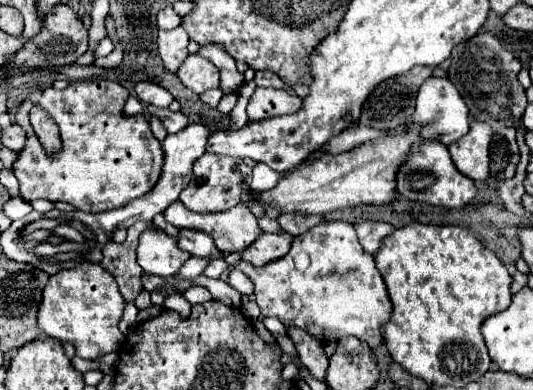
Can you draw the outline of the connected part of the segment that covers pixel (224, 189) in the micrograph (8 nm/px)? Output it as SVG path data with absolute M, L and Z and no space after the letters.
M204 153L200 161L194 165L194 175L184 193L180 193L182 203L196 211L196 213L214 213L214 211L228 211L240 203L244 191L250 189L252 183L252 169L240 157L224 157Z

